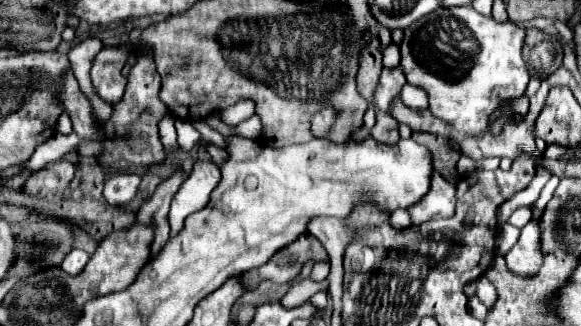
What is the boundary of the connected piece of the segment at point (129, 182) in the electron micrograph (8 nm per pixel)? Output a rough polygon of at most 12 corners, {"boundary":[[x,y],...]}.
{"boundary":[[139,174],[105,180],[103,198],[111,206],[135,198]]}

